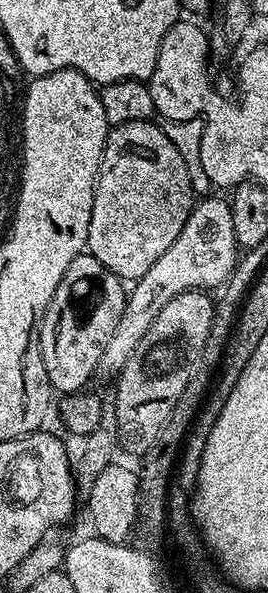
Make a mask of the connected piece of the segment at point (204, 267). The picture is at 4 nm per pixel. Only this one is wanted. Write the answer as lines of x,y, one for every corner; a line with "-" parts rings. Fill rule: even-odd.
207,198
204,202
196,201
192,205
189,220
185,220
185,228
181,228
177,240
169,244
168,250
149,267
149,272
145,272
145,276
134,279
132,286
135,287
130,287
127,303
121,312
121,320
117,320
117,329
113,332
109,344
105,344
105,350
97,362
94,381
110,383
118,379
129,356
133,356
137,344
141,344
141,336
145,336
153,320
157,320
161,308
165,308
165,304
169,304
173,296
189,293
198,285
224,285
235,270
236,261
235,228
230,205
219,198

